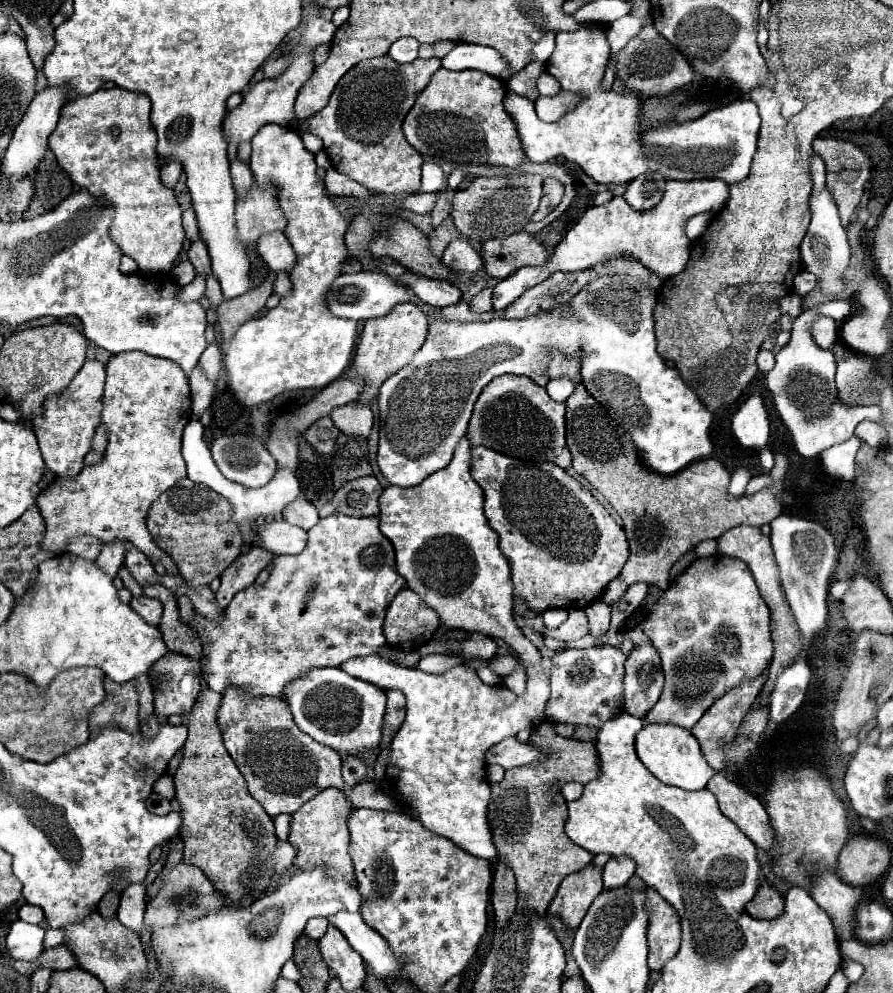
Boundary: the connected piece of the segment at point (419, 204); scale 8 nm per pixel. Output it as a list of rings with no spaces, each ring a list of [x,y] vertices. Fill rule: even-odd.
[[[415,193],[403,201],[403,207],[415,213],[431,213],[437,203],[437,193]]]

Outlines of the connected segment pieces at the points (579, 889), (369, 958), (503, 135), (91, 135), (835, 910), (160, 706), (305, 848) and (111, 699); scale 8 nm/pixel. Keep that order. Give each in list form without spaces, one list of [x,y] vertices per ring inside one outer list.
[[[589,865],[563,879],[555,899],[547,909],[547,915],[559,917],[567,929],[575,931],[583,915],[587,913],[587,909],[601,891],[603,891],[601,869]]]
[[[341,911],[341,913],[335,913],[333,917],[327,917],[327,921],[345,935],[349,945],[357,953],[361,953],[361,957],[365,959],[365,963],[373,969],[377,977],[403,975],[401,963],[389,951],[387,941],[377,931],[367,927],[359,913]]]
[[[439,69],[403,121],[403,135],[419,153],[463,163],[519,167],[525,159],[515,125],[503,109],[507,85],[483,71]]]
[[[121,87],[99,89],[91,95],[77,97],[61,109],[59,123],[49,135],[49,149],[55,153],[61,169],[89,193],[107,197],[115,207],[115,219],[111,225],[113,241],[123,249],[125,255],[133,257],[143,271],[169,271],[177,261],[177,255],[183,247],[183,227],[181,227],[181,209],[173,195],[173,189],[161,185],[159,167],[155,155],[157,135],[149,121],[151,101],[145,93],[127,91]]]
[[[825,871],[813,881],[811,897],[815,903],[829,913],[829,919],[835,925],[839,939],[853,939],[853,923],[855,923],[855,909],[857,909],[857,895],[851,885],[845,885],[833,871]]]
[[[167,653],[149,669],[153,677],[155,715],[169,717],[189,713],[199,691],[199,661],[181,653]]]
[[[323,789],[317,797],[309,799],[301,809],[297,809],[297,813],[291,815],[287,839],[297,849],[293,867],[315,869],[317,865],[325,865],[331,877],[345,877],[347,881],[353,881],[353,861],[349,857],[349,831],[347,831],[347,819],[351,811],[353,807],[339,789]]]
[[[105,677],[103,685],[105,685],[105,701],[93,707],[93,713],[89,715],[91,739],[97,733],[101,733],[103,727],[109,727],[109,725],[117,725],[127,733],[137,733],[137,727],[139,727],[137,681],[127,681],[119,685],[109,677]]]

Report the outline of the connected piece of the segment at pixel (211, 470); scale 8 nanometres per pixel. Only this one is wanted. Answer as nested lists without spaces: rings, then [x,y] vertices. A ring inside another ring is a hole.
[[[191,421],[185,427],[181,449],[187,465],[187,477],[217,491],[217,465],[211,459],[207,443],[203,441],[203,425],[199,421]]]

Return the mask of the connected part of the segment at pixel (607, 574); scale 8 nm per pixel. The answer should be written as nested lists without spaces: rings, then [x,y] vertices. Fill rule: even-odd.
[[[487,447],[471,449],[471,475],[485,495],[485,517],[499,535],[499,549],[511,565],[513,597],[521,599],[531,611],[547,609],[585,609],[601,597],[605,585],[615,579],[629,559],[625,531],[615,523],[607,509],[575,477],[555,463],[519,463]]]

